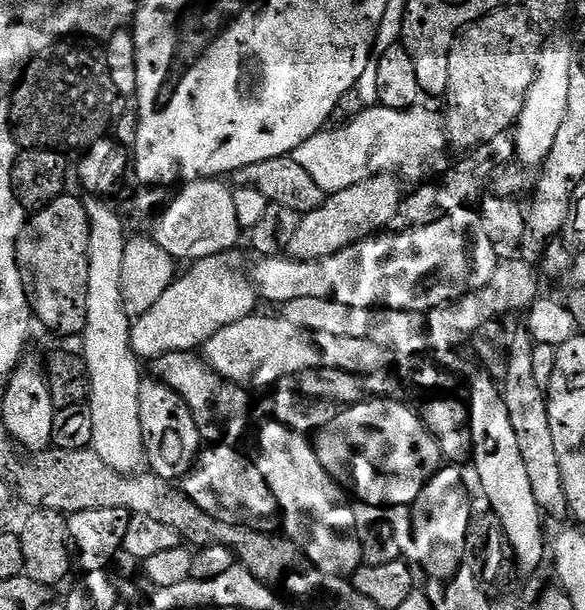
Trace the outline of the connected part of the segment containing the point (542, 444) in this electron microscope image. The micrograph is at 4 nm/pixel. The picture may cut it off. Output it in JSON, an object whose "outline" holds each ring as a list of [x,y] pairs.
{"outline":[[[515,331],[510,337],[508,374],[500,381],[502,397],[508,406],[508,418],[512,418],[512,430],[516,430],[516,443],[528,470],[528,482],[532,482],[532,498],[536,498],[543,513],[566,516],[568,509],[564,498],[564,478],[560,474],[560,462],[556,459],[556,445],[552,439],[552,425],[548,422],[548,406],[544,389],[535,381],[532,354],[535,342],[529,331]]]}

